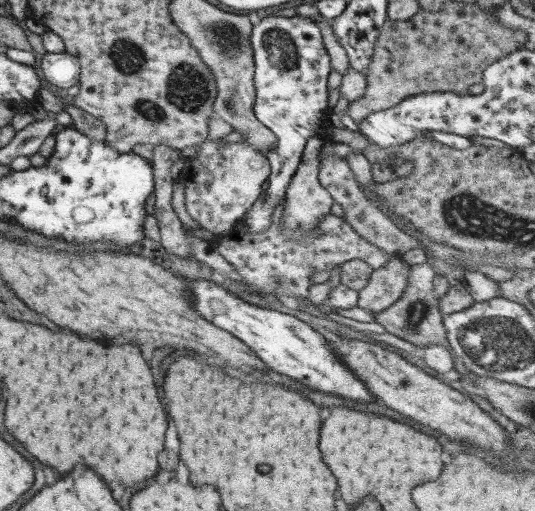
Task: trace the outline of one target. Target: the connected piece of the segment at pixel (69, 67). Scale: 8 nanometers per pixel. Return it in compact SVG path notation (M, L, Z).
M66 52L46 53L40 56L40 69L46 81L60 87L62 92L65 92L79 82L81 63L78 58Z

